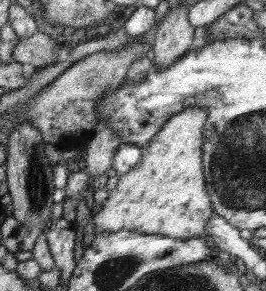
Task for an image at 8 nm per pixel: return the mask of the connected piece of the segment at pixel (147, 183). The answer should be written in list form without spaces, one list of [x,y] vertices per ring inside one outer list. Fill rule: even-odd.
[[[187,109],[173,115],[165,122],[163,129],[149,143],[142,147],[139,163],[123,174],[116,187],[108,192],[107,200],[101,204],[101,211],[93,215],[94,229],[117,233],[117,231],[143,231],[147,235],[172,236],[173,239],[191,239],[207,236],[208,223],[212,221],[214,209],[210,199],[210,188],[204,177],[203,125],[207,121],[205,111]]]

